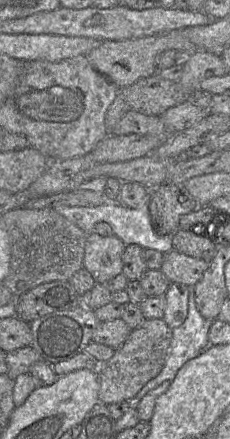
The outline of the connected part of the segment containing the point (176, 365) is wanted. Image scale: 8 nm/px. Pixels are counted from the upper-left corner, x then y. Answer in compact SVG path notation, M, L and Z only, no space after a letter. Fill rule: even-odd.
M189 287L187 318L183 324L172 329L172 341L162 370L138 392L134 404L162 382L172 381L187 361L199 356L209 347L209 330L212 323L213 321L205 319L199 313L194 288Z

